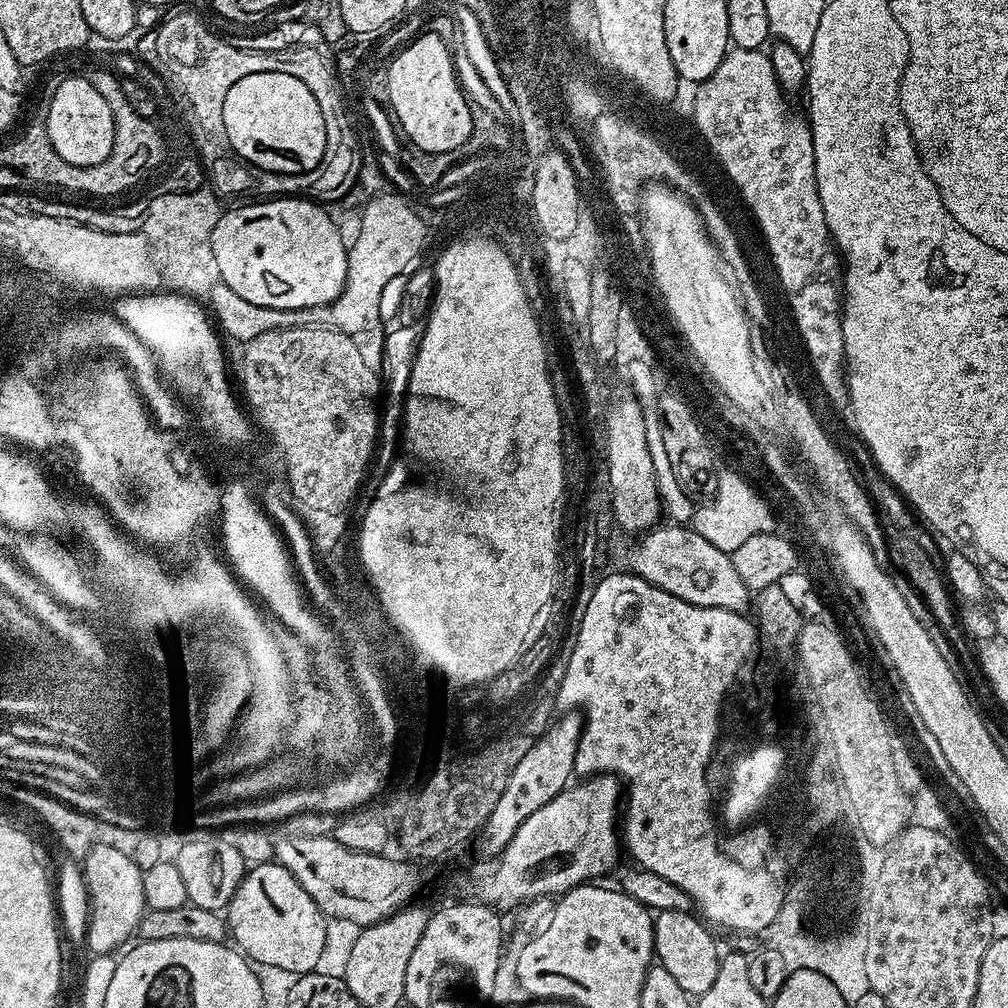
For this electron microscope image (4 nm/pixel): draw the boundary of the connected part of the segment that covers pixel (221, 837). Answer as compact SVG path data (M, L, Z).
M196 834L193 840L188 840L174 855L174 862L178 866L178 870L182 873L182 879L186 885L186 894L188 895L188 903L194 906L202 906L202 910L210 910L211 912L223 913L227 909L229 902L234 898L234 894L238 890L238 886L244 880L246 871L245 860L233 846L227 841L224 834Z

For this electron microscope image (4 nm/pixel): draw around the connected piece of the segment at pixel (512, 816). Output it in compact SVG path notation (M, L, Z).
M568 710L558 716L551 721L542 735L536 737L536 742L523 755L518 766L514 767L512 777L506 782L495 810L486 818L484 827L479 830L480 848L486 855L492 856L488 858L499 857L510 838L518 834L518 826L522 826L522 822L526 822L526 818L530 818L534 810L542 810L542 806L546 806L550 798L569 787L573 779L576 770L574 758L580 735L584 733L584 717L576 710Z

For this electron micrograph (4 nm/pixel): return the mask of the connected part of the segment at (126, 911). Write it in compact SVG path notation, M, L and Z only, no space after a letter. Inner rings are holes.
M104 844L91 848L83 857L82 871L90 905L86 937L89 953L115 953L117 951L115 948L123 949L129 943L127 940L136 936L138 922L144 917L146 911L142 894L144 873L123 847L116 848Z

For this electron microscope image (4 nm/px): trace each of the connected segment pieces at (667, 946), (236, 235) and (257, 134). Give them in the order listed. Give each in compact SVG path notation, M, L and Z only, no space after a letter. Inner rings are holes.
M678 910L655 913L652 925L656 947L654 956L659 967L664 968L666 974L671 974L678 981L678 986L682 986L682 990L689 996L699 998L706 994L714 978L718 978L718 966L722 955L721 949L716 949L715 938L708 933L709 925L692 912Z
M276 198L280 200L264 200L261 204L244 204L241 208L232 208L223 213L214 226L212 245L214 246L214 258L218 262L218 270L222 270L224 284L238 294L238 298L246 298L246 302L255 302L257 306L270 306L271 308L323 308L334 303L338 294L342 294L346 282L348 270L348 250L342 246L338 236L338 230L334 226L331 215L319 203L308 198Z
M280 73L249 76L230 86L222 110L226 110L234 147L263 165L269 174L275 174L279 168L292 172L296 168L319 164L326 150L322 112L318 110L314 95L298 78Z

